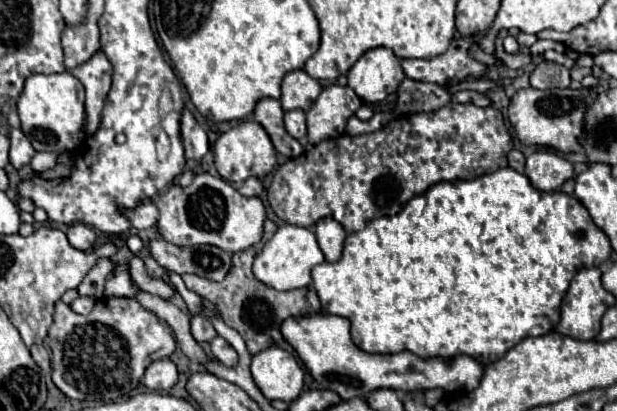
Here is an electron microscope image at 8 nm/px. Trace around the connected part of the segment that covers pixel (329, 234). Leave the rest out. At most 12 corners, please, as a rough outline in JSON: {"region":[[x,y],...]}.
{"region":[[333,218],[315,224],[327,262],[337,262],[347,238]]}

